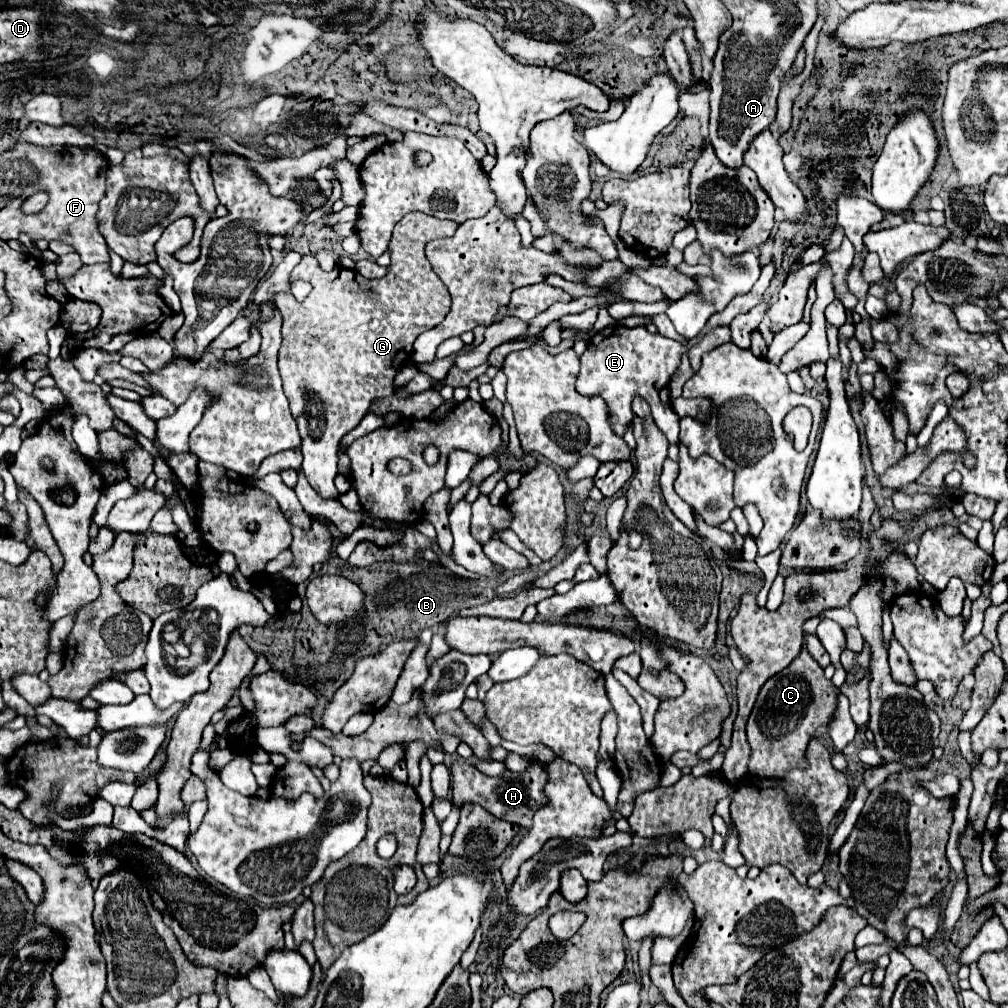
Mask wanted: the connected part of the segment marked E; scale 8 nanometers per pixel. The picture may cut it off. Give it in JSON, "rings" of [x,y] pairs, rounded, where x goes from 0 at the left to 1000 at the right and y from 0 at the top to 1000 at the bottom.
{"rings":[[[607,323],[591,329],[583,337],[581,349],[575,353],[575,369],[571,377],[571,389],[577,393],[595,393],[603,403],[603,419],[609,431],[619,433],[625,421],[625,405],[629,393],[639,395],[645,402],[647,415],[659,429],[665,440],[673,440],[673,411],[667,407],[663,379],[675,363],[675,353],[683,349],[681,343],[659,335],[655,331],[645,331],[639,323],[619,325]]]}

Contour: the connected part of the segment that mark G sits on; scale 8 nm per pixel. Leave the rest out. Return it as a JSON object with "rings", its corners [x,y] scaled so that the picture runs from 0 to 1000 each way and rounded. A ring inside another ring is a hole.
{"rings":[[[407,210],[393,222],[387,238],[389,260],[381,276],[363,278],[355,270],[343,266],[331,266],[329,270],[321,270],[317,268],[312,254],[302,254],[300,260],[292,266],[288,280],[304,278],[312,284],[312,288],[306,292],[302,300],[294,300],[290,292],[276,294],[276,306],[282,315],[280,343],[276,351],[278,373],[282,379],[282,391],[288,399],[288,407],[296,419],[300,435],[300,466],[308,482],[319,494],[333,496],[337,492],[331,482],[331,474],[335,470],[333,446],[339,433],[357,421],[357,417],[365,409],[365,403],[373,395],[383,395],[391,389],[389,377],[395,371],[395,367],[405,361],[409,353],[409,341],[415,335],[415,331],[437,321],[446,310],[444,286],[438,282],[438,278],[431,274],[427,260],[423,260],[421,244],[427,238],[448,234],[450,226],[446,218],[435,218],[435,224],[427,224],[427,218],[431,216],[417,210]]]}

